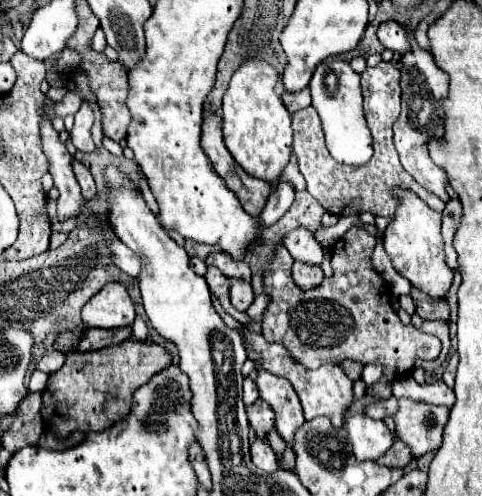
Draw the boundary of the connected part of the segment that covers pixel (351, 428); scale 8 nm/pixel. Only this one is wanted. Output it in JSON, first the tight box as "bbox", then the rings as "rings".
{"bbox":[344,414,394,460],"rings":[[[364,414],[346,418],[344,430],[348,432],[348,442],[352,444],[358,460],[378,460],[394,444],[394,434],[386,428],[386,424]]]}

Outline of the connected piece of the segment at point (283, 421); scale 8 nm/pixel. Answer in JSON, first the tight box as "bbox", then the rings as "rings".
{"bbox":[256,368,306,446],"rings":[[[258,368],[256,386],[260,392],[260,398],[272,406],[276,412],[276,430],[282,436],[282,440],[292,446],[296,430],[306,422],[302,414],[302,406],[298,402],[298,396],[294,394],[292,386],[284,382],[284,378],[270,374],[264,368]]]}

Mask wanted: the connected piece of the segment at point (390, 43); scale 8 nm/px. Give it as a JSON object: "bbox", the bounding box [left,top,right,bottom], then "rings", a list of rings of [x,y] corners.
{"bbox":[378,22,410,54],"rings":[[[384,22],[384,24],[380,24],[378,38],[388,50],[392,50],[396,54],[410,52],[410,40],[406,36],[406,28],[402,24],[398,24],[398,22]]]}

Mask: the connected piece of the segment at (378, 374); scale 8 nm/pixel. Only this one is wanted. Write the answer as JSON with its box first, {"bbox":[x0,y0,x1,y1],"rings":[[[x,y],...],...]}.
{"bbox":[362,364,386,386],"rings":[[[366,364],[364,372],[362,372],[362,380],[368,386],[374,386],[374,384],[378,384],[384,378],[384,372],[386,372],[386,368],[382,364]]]}

